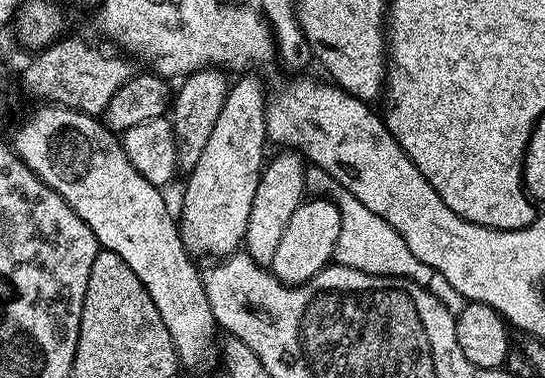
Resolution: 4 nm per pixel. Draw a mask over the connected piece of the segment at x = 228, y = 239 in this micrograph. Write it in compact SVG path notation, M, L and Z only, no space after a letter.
M256 75L237 76L240 78L238 78L237 81L233 80L231 84L229 84L228 94L222 103L222 111L218 111L218 120L214 122L214 131L210 131L210 140L206 142L206 147L202 147L202 155L198 158L198 163L194 163L191 173L187 174L186 177L188 186L184 189L184 206L181 207L180 213L178 209L178 224L182 243L187 247L189 254L195 255L197 258L212 257L211 259L223 259L230 257L241 248L244 236L246 235L246 223L250 219L250 207L254 204L254 191L258 191L260 171L266 164L264 145L267 146L269 144L268 132L266 131L266 107L268 106L266 88L264 89L263 83L260 82L258 78L252 76Z

